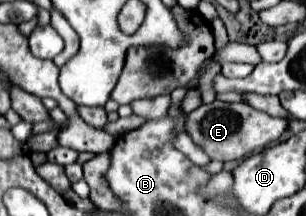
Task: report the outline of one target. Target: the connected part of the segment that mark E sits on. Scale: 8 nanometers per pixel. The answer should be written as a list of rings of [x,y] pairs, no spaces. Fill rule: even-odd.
[[[215,100],[211,104],[203,104],[197,110],[193,110],[187,118],[187,134],[193,138],[195,144],[199,144],[211,160],[239,160],[253,152],[259,152],[261,148],[275,142],[287,128],[285,118],[273,118],[267,112],[255,110],[253,106],[245,102],[221,102]]]

